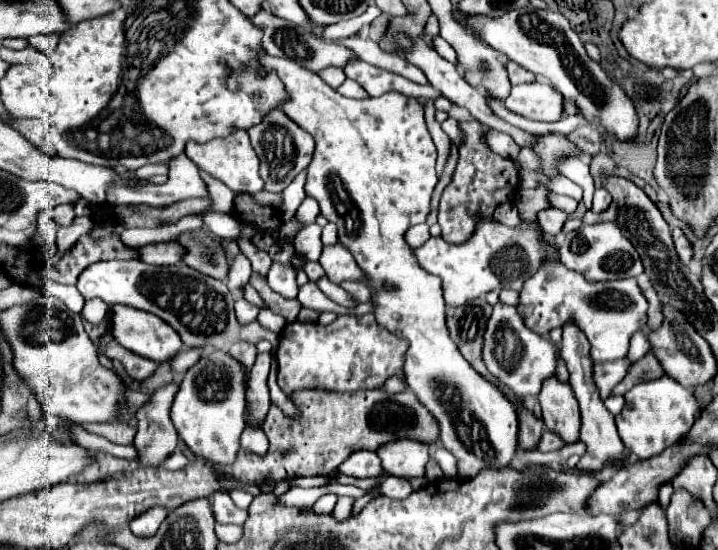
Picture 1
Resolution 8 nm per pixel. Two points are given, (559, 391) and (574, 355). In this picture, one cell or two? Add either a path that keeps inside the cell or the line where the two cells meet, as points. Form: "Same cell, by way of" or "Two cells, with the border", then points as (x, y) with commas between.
Two cells, with the border (558, 350), (561, 357), (565, 360), (569, 372), (568, 383), (572, 387), (579, 404), (581, 414), (579, 441)

